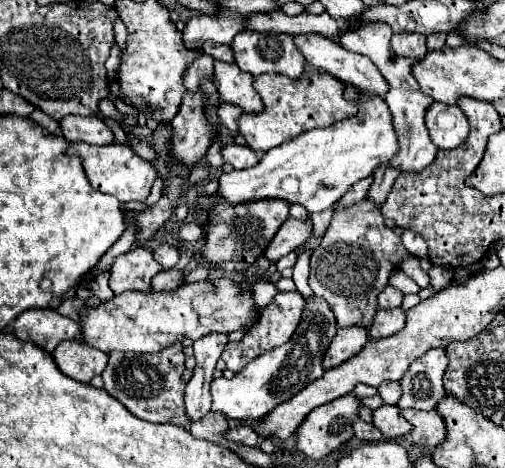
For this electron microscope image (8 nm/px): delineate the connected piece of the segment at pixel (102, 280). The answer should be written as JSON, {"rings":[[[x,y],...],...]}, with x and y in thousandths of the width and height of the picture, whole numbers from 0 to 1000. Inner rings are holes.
{"rings":[[[216,579],[196,583],[196,588],[188,588],[188,592],[172,588],[164,605],[172,605],[172,609],[184,618],[184,630],[196,635],[204,647],[212,647],[212,639],[224,639],[224,635],[228,635],[228,626],[216,618]]]}

